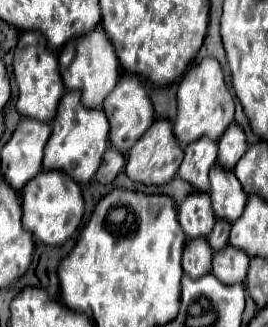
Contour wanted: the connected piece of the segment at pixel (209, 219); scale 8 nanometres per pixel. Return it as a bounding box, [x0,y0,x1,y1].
[178,192,216,240]

